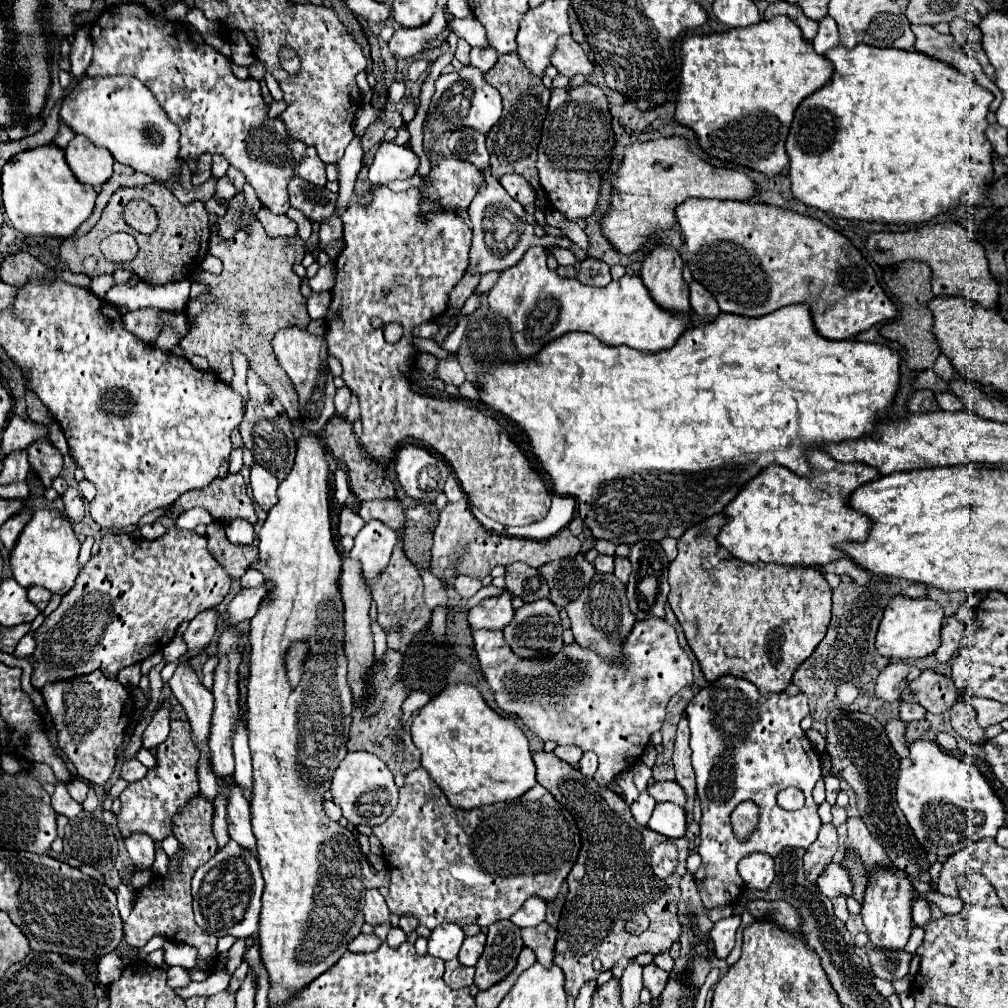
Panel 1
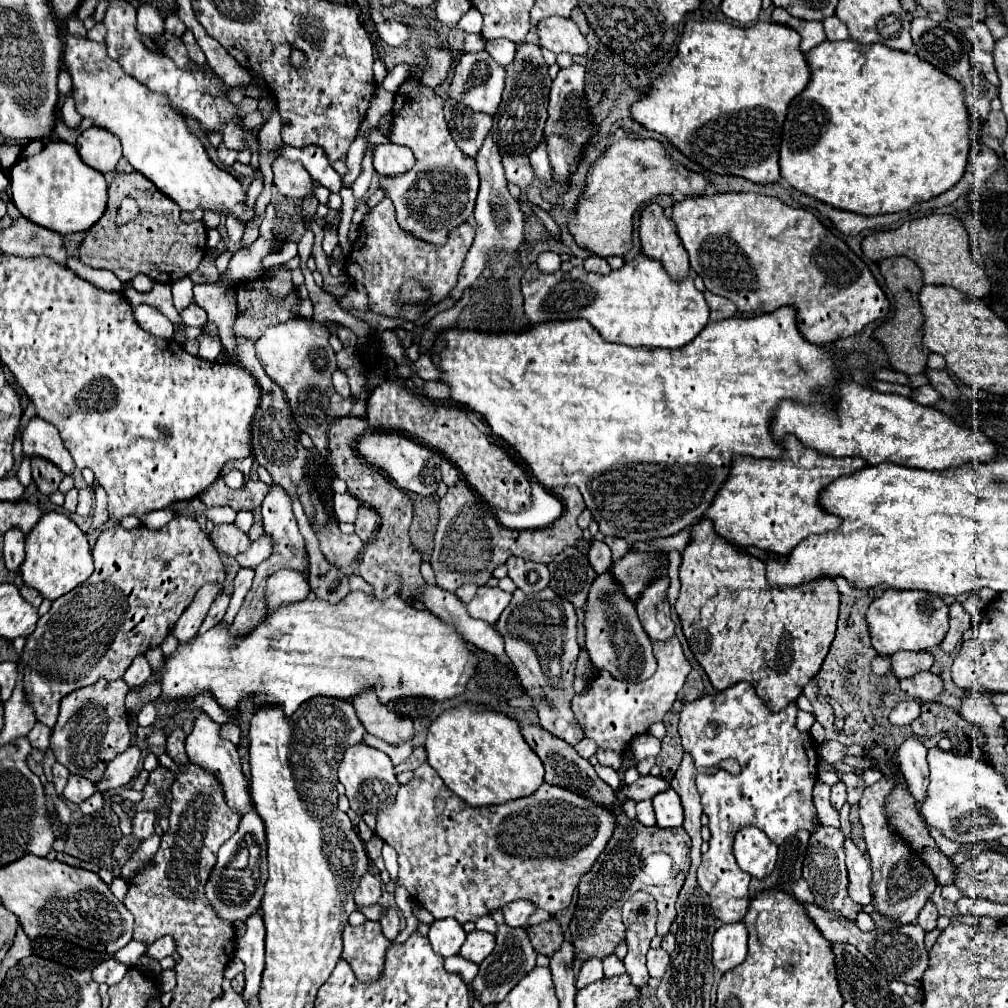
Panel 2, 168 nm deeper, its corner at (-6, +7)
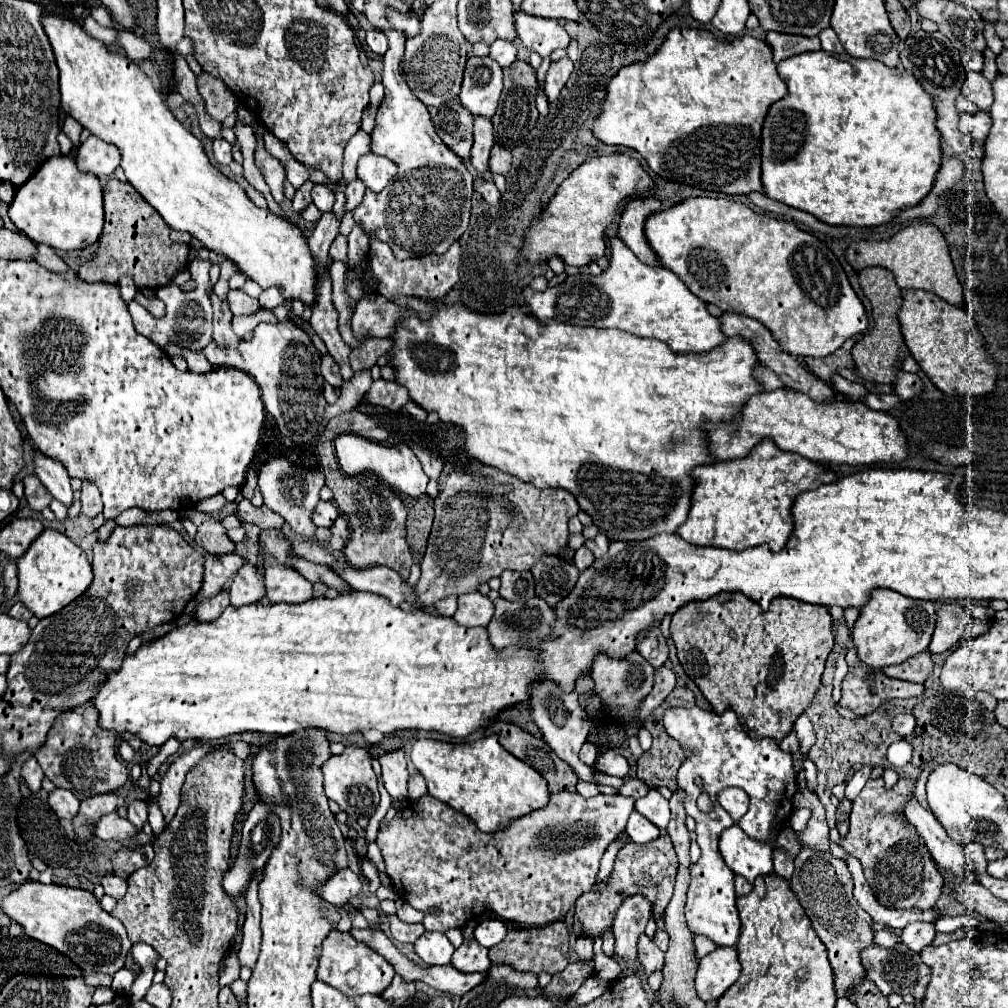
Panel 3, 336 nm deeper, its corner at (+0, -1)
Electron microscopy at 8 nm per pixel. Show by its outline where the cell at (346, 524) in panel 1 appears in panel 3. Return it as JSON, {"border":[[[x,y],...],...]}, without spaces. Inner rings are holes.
{"border":[[[320,501],[320,503],[316,505],[316,509],[312,511],[312,523],[314,523],[316,527],[330,527],[338,515],[340,515],[340,513],[338,513],[336,505],[326,503],[326,501]]]}

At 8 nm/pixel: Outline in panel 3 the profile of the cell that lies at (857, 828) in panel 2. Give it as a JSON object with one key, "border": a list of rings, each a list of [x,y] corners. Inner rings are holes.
{"border":[[[842,799],[840,805],[838,805],[838,811],[836,811],[836,829],[844,837],[846,837],[846,831],[848,831],[848,815],[850,815],[850,801]]]}

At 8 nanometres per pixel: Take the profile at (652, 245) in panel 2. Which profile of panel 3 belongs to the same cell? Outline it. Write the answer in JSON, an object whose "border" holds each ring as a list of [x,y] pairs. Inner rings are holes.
{"border":[[[652,195],[646,197],[638,197],[632,199],[620,217],[620,225],[618,225],[618,237],[628,245],[628,249],[632,249],[632,253],[648,263],[648,265],[658,265],[658,257],[654,257],[654,251],[646,245],[646,237],[644,237],[644,221],[648,215],[660,211],[660,201]]]}

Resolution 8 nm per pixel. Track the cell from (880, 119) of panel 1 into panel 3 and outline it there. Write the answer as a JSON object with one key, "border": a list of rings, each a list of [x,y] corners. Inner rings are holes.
{"border":[[[812,51],[788,57],[786,61],[778,63],[778,73],[786,81],[788,95],[778,99],[770,105],[766,119],[762,123],[762,187],[764,195],[786,203],[794,209],[806,211],[820,219],[822,223],[834,225],[834,227],[876,227],[882,223],[888,223],[894,219],[900,211],[918,205],[932,189],[934,177],[940,169],[942,155],[940,155],[940,133],[936,129],[936,109],[932,103],[932,97],[914,81],[914,75],[906,73],[900,67],[886,67],[880,61],[874,59],[854,59],[850,55],[830,55],[826,51]]]}

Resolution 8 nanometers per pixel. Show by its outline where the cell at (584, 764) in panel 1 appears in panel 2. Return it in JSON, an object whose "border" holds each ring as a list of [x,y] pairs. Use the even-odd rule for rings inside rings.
{"border":[[[598,749],[596,759],[598,759],[600,765],[610,765],[614,769],[618,769],[620,763],[622,763],[622,757],[618,753],[614,753],[614,751],[608,751],[608,749]]]}

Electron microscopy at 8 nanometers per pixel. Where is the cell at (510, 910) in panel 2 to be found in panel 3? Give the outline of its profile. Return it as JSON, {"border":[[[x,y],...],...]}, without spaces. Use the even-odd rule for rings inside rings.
{"border":[[[488,919],[488,921],[482,921],[476,929],[474,929],[474,939],[490,949],[494,945],[498,945],[498,941],[502,941],[502,937],[506,935],[506,923],[500,921],[500,919]]]}

